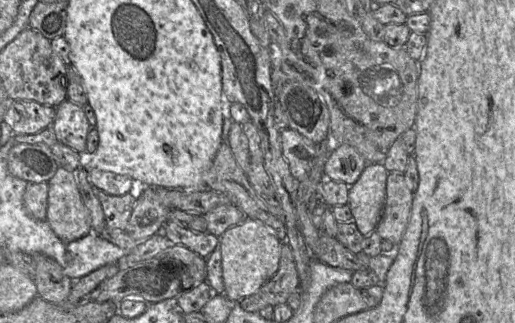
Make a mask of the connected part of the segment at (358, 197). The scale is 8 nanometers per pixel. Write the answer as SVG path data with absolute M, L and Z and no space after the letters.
M382 163L367 164L359 179L349 187L348 206L364 237L374 232L380 221L388 174Z

